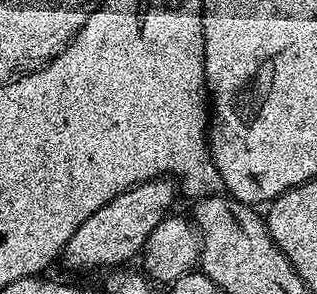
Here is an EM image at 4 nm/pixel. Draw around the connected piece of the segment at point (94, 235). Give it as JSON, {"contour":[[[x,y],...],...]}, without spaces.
{"contour":[[[161,178],[158,180],[147,180],[137,186],[118,194],[102,210],[94,210],[78,230],[74,230],[74,238],[65,246],[62,260],[65,260],[72,268],[80,272],[88,272],[91,268],[108,268],[116,270],[127,260],[135,261],[144,248],[146,238],[154,231],[154,226],[162,222],[173,211],[172,203],[178,196],[176,188],[171,179]]]}

